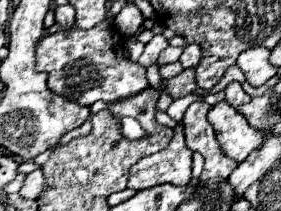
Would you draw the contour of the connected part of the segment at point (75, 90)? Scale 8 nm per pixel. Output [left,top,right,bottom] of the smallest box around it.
[35,20,149,106]

